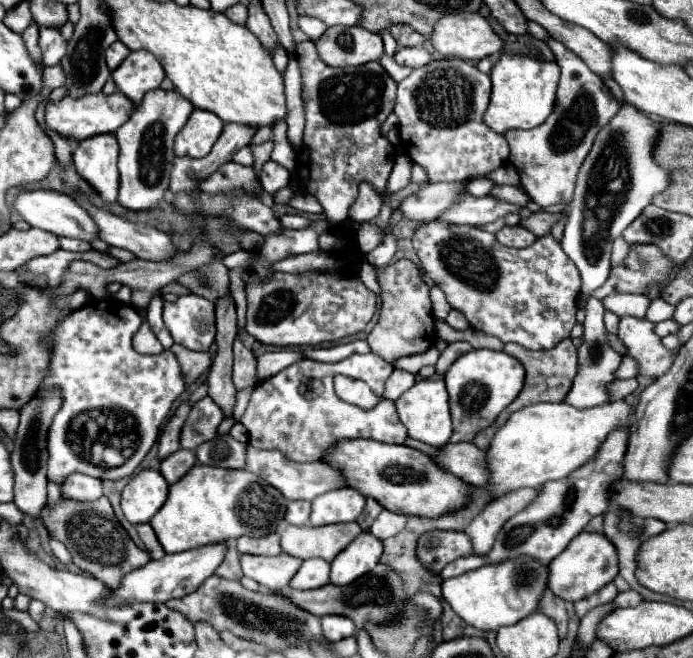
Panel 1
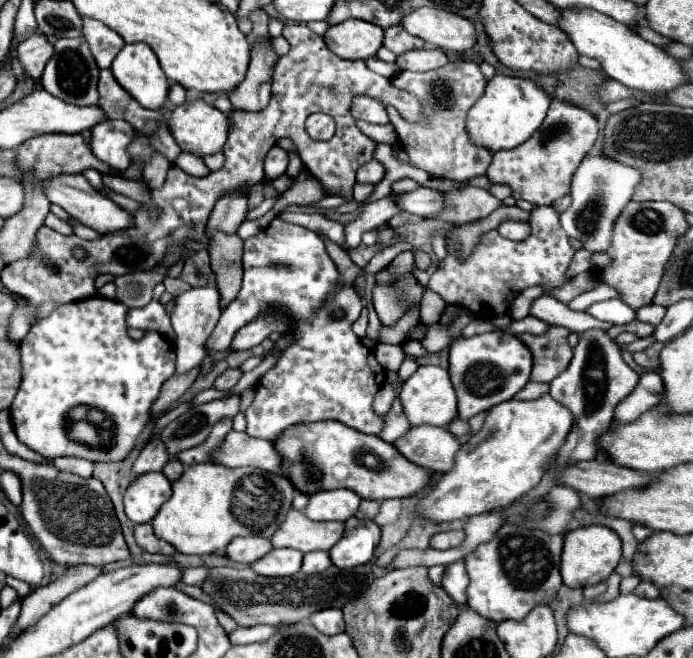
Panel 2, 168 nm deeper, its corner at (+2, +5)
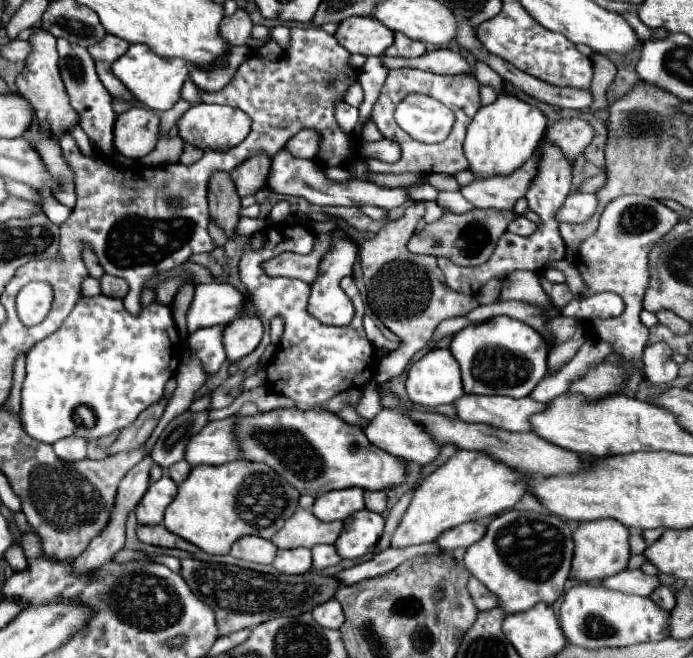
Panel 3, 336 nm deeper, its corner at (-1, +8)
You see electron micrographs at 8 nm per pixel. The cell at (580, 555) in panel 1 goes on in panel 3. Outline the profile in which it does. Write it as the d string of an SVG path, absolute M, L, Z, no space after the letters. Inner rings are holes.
M599 519L599 521L587 521L579 523L579 527L573 533L575 539L575 555L573 555L573 567L571 567L571 579L577 579L581 583L591 581L603 581L605 577L611 577L615 573L621 573L627 569L629 563L629 529L621 525L615 519Z

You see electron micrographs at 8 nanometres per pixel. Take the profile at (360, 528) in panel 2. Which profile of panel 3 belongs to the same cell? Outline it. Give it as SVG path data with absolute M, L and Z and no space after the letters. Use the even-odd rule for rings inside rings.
M359 511L345 521L345 527L335 541L337 553L343 559L359 559L373 551L385 527L385 519L373 511Z

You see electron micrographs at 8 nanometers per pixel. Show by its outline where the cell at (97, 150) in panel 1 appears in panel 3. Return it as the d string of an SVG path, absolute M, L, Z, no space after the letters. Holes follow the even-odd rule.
M133 107L115 121L113 147L131 159L141 159L159 141L159 113L147 107Z

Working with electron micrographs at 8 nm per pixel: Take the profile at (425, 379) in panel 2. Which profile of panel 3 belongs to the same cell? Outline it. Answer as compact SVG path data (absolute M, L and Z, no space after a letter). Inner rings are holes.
M435 347L409 367L405 387L411 403L425 407L453 403L463 387L459 363L449 349Z

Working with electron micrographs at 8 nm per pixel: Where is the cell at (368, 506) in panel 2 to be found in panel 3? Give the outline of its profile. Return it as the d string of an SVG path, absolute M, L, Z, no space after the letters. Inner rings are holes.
M365 491L365 507L375 513L383 513L387 503L385 491Z

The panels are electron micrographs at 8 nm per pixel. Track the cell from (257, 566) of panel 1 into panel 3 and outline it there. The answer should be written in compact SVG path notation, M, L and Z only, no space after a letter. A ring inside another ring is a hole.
M299 547L299 549L289 549L289 551L277 551L273 567L285 575L301 575L303 571L311 571L313 567L311 549Z

